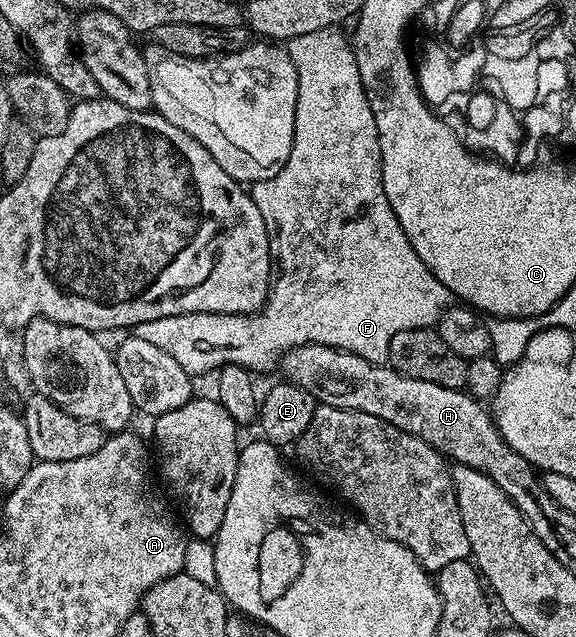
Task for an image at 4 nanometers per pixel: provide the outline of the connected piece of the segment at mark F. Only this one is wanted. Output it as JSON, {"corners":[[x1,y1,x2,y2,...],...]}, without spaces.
{"corners":[[338,27,316,29,316,33,304,33,304,37,296,37,289,40,288,43,290,60,292,65,296,65,296,77,298,78,296,125,294,126,292,153,288,157,284,169,280,169,280,173,276,173,276,177,268,177,249,188,256,209,260,209,260,213,264,217,264,225,270,238,270,258,276,268,276,274,272,279,272,290,266,299,265,307,260,311,255,311,252,315,188,313,187,315,160,317,156,321,144,321,138,327,133,328,133,338,148,341,149,344,156,345,156,349,164,349,164,353,168,353,168,357,176,357,176,361,185,371,191,373,212,371,214,373,231,363,245,367,251,373,269,372,275,366,276,360,285,355,287,351,291,351,293,347,304,347,309,343,335,347,341,351,356,353,373,363,385,364,389,360,392,337,396,337,396,333,421,327,433,328,446,308,451,306,450,290,431,273,428,265,424,265,424,261,420,261,420,257,416,257,416,249,412,249,408,237,404,237,404,229,400,229,400,221,396,221,396,213,392,213,392,205,388,205,388,197,384,193,384,181,382,180,382,154,376,129,376,117,372,113,372,105,368,101,366,90,360,81,360,69,356,65,354,47,340,32]]}

